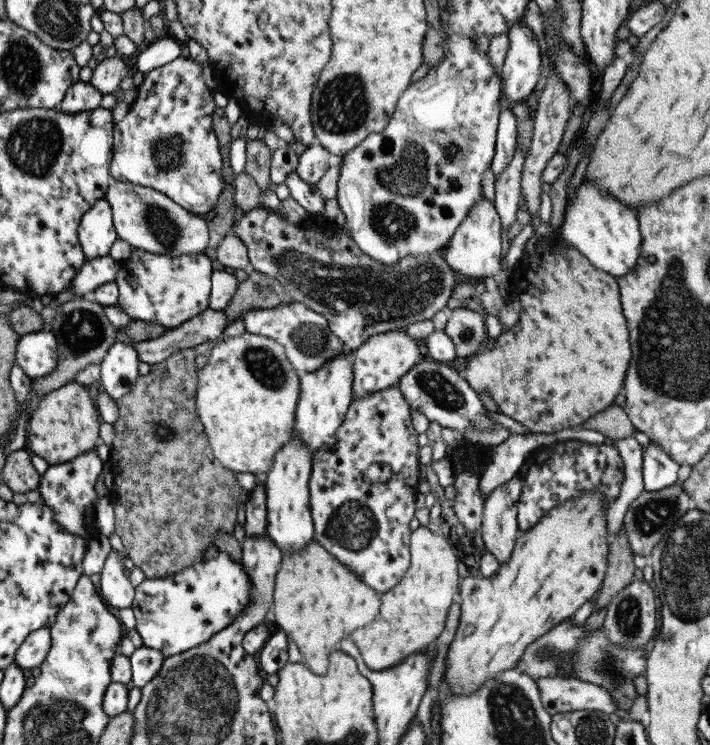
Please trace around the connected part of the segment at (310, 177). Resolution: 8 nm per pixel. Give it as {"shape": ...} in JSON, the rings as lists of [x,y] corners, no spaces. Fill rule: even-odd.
{"shape":[[[308,146],[300,155],[295,171],[304,179],[304,182],[316,185],[326,174],[333,159],[331,152],[324,146]]]}

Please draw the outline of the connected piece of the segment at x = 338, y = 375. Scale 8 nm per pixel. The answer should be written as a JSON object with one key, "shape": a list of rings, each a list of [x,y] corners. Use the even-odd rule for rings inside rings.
{"shape":[[[353,351],[336,355],[320,370],[300,374],[300,394],[295,410],[294,430],[313,452],[320,451],[335,440],[336,429],[344,420],[354,397]]]}

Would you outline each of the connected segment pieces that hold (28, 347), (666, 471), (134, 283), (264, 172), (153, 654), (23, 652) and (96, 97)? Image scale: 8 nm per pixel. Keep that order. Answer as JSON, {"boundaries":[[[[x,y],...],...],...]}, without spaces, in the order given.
{"boundaries":[[[[48,329],[19,335],[15,364],[31,379],[40,379],[56,368],[56,347],[56,337]]],[[[650,441],[647,448],[643,448],[643,483],[646,492],[666,490],[678,483],[680,465],[662,450],[654,441]]],[[[133,249],[131,255],[126,262],[120,263],[122,272],[117,275],[115,281],[119,290],[118,305],[134,321],[161,324],[165,328],[173,329],[209,307],[211,272],[216,267],[211,254],[196,253],[196,256],[170,257]]],[[[247,139],[245,171],[252,175],[262,192],[276,187],[270,180],[272,153],[263,139]]],[[[146,645],[137,648],[130,656],[132,678],[130,686],[141,689],[162,668],[165,656]]],[[[42,627],[27,636],[27,639],[18,647],[15,662],[22,670],[38,668],[46,658],[51,647],[51,630]]],[[[80,80],[66,91],[57,109],[68,114],[91,111],[100,107],[102,97],[103,94],[90,83]]]]}

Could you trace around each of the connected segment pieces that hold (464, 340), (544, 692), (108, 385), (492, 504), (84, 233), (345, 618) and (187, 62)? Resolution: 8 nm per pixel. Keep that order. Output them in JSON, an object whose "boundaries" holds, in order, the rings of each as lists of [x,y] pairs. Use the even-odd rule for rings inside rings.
{"boundaries":[[[[464,307],[455,308],[444,332],[452,339],[457,356],[469,358],[483,349],[487,336],[485,316]]],[[[545,676],[536,679],[543,707],[552,715],[561,712],[602,711],[612,714],[617,708],[613,696],[596,684],[574,676]]],[[[116,341],[104,355],[101,362],[101,375],[98,384],[102,385],[104,392],[118,400],[128,394],[137,378],[140,359],[137,350],[128,344]]],[[[517,473],[484,500],[481,536],[487,552],[493,554],[501,565],[510,560],[516,544],[519,531],[517,505],[521,489],[522,480]]],[[[105,196],[82,215],[77,231],[85,260],[109,256],[110,247],[118,235],[113,223],[112,207]]],[[[315,539],[295,554],[281,555],[274,589],[274,618],[296,643],[303,661],[317,675],[327,673],[334,645],[378,616],[381,595],[330,554]]],[[[179,57],[173,62],[145,73],[142,84],[138,85],[134,102],[129,106],[124,120],[114,124],[113,151],[110,175],[115,180],[156,189],[184,210],[195,215],[210,212],[225,187],[223,158],[220,145],[213,130],[212,115],[217,103],[214,91],[208,88],[202,77],[202,68],[193,59]]]]}

